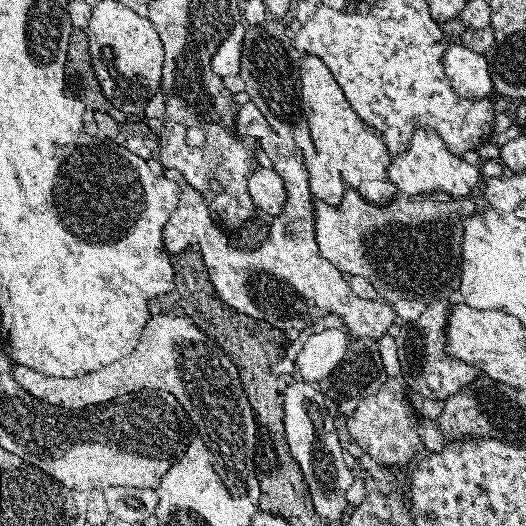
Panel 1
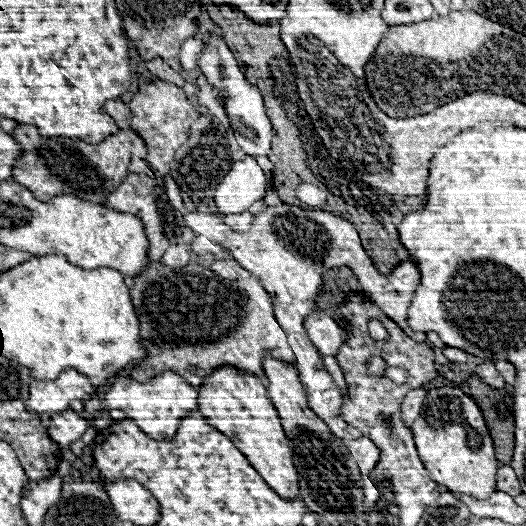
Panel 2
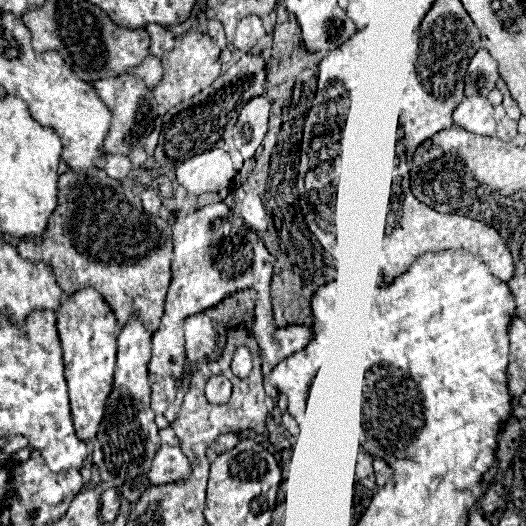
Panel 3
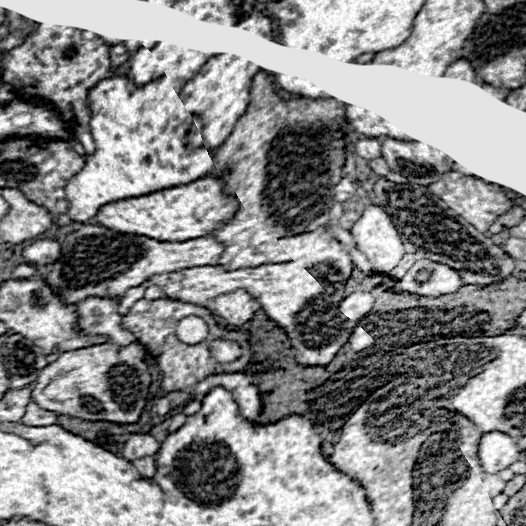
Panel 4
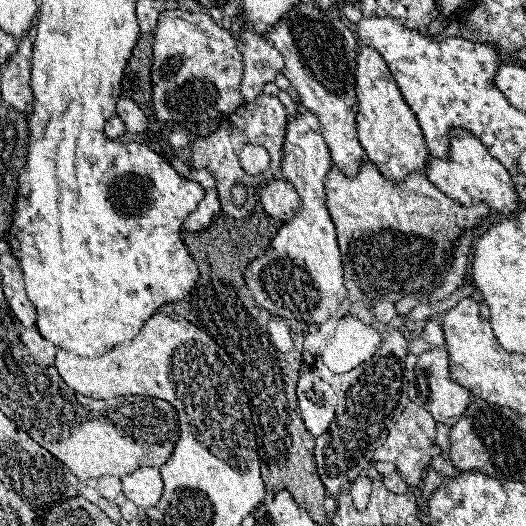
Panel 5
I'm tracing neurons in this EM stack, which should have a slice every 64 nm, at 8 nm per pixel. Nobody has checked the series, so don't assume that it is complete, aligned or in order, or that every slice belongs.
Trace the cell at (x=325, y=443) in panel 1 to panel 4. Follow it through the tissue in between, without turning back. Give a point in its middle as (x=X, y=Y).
(x=425, y=277)

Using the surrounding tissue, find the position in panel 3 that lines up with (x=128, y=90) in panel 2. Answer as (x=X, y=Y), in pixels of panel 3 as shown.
(x=180, y=26)

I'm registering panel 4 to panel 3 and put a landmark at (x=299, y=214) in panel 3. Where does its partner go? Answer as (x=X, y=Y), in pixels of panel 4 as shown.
(x=379, y=381)

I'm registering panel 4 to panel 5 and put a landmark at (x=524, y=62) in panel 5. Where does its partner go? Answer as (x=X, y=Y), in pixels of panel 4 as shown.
(x=124, y=56)

